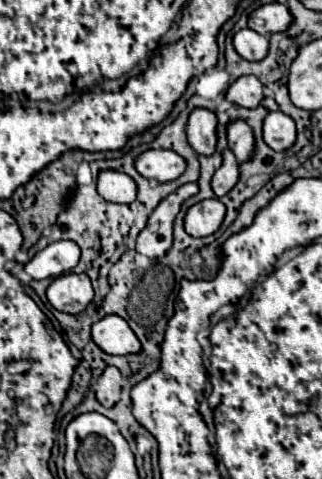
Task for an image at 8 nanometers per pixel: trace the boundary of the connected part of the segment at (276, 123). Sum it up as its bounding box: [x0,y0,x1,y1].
[263,111,295,151]

